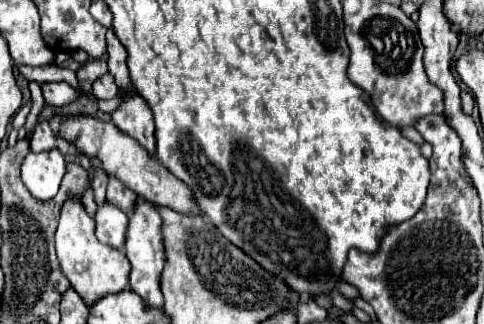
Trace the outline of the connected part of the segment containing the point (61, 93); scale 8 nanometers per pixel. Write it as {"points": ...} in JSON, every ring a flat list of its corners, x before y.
{"points":[[46,82,42,84,42,94,46,104,60,106,60,108,78,100,78,90,66,82]]}

